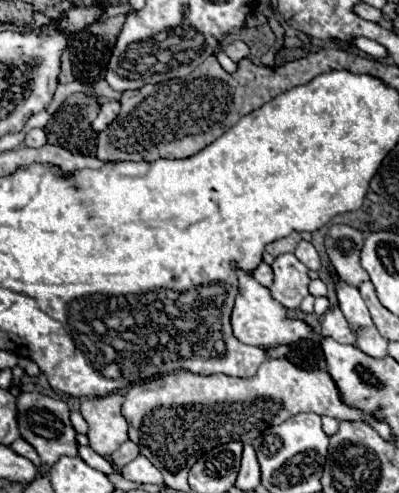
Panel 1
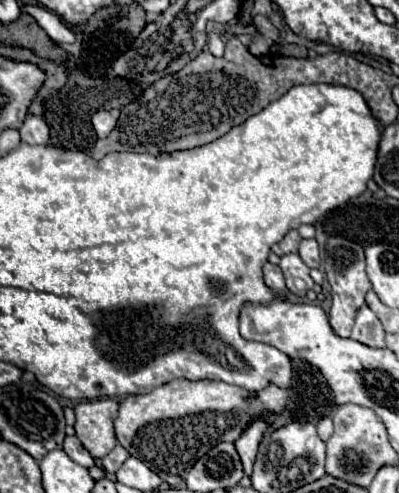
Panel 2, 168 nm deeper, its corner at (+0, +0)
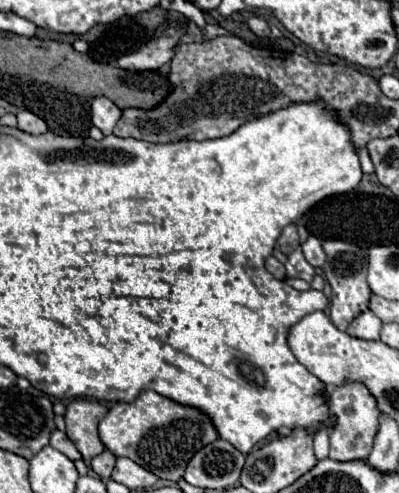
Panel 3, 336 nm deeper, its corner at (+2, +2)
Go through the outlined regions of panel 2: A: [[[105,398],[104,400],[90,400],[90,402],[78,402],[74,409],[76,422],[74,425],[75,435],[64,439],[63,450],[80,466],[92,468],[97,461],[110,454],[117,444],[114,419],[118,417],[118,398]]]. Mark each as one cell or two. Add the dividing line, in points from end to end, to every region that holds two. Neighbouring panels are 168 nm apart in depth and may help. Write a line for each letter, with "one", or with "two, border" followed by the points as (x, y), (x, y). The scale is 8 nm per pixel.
A: two, border (76, 435), (83, 447), (96, 461)

